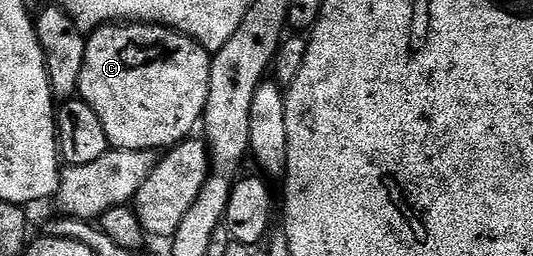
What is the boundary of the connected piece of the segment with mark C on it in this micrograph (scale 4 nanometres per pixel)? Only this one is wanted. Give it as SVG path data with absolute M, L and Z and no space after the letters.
M126 23L125 25L107 25L89 32L84 53L84 69L80 73L78 82L78 95L94 110L96 117L100 117L100 125L104 125L104 133L108 137L113 149L128 149L129 151L157 152L158 147L169 149L176 143L182 142L191 134L194 126L199 126L203 118L206 102L208 101L208 85L210 84L211 52L205 51L200 44L174 31L171 27L159 27L156 23Z

